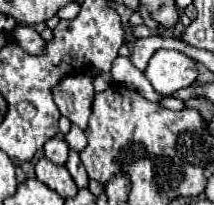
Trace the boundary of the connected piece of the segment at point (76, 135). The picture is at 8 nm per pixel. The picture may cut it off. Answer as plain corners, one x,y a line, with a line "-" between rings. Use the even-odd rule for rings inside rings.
71,123
71,131
65,135
65,139
67,139
69,147
75,149
75,151
81,151
81,149
87,145
87,137
85,137
85,133
83,133
75,123

